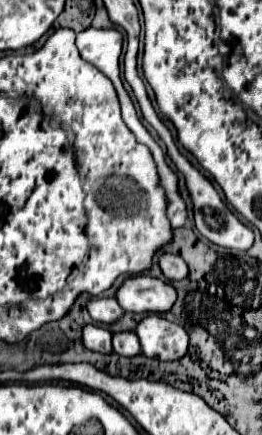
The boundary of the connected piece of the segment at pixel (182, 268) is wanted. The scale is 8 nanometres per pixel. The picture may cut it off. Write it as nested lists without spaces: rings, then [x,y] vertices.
[[[163,254],[159,258],[159,266],[163,270],[163,274],[169,278],[169,280],[185,280],[189,276],[189,268],[187,264],[183,262],[181,256],[175,256],[175,254]]]

